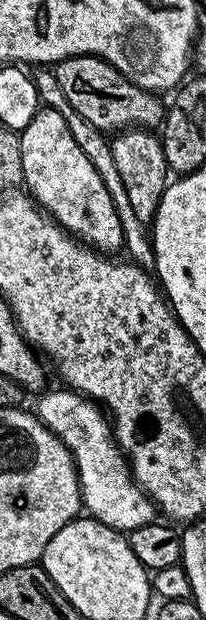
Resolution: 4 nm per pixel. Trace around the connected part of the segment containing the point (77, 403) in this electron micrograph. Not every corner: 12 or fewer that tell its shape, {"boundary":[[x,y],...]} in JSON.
{"boundary":[[45,390],[34,414],[67,445],[83,510],[121,533],[158,508],[104,408]]}

